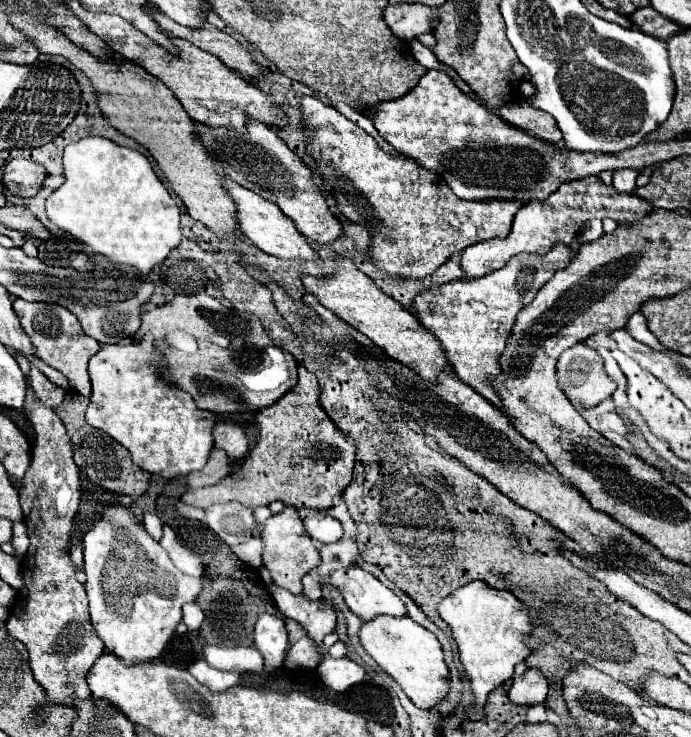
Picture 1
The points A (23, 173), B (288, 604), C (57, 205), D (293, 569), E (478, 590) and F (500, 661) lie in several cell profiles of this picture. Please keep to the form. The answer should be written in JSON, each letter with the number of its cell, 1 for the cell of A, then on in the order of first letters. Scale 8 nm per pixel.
{"A":1,"B":2,"C":3,"D":4,"E":5,"F":5}

